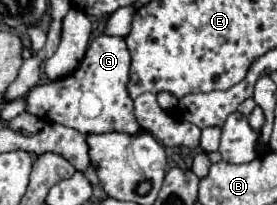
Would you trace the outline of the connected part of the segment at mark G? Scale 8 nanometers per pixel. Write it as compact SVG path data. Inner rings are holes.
M97 36L89 48L85 58L81 60L79 68L55 82L37 84L25 98L25 112L45 118L55 124L63 124L69 128L79 130L81 134L107 134L107 132L125 132L129 136L137 136L141 132L141 126L133 114L133 100L127 94L127 82L129 82L129 50L123 38L119 36ZM83 92L93 92L101 102L101 112L93 118L87 118L81 114L81 98Z

